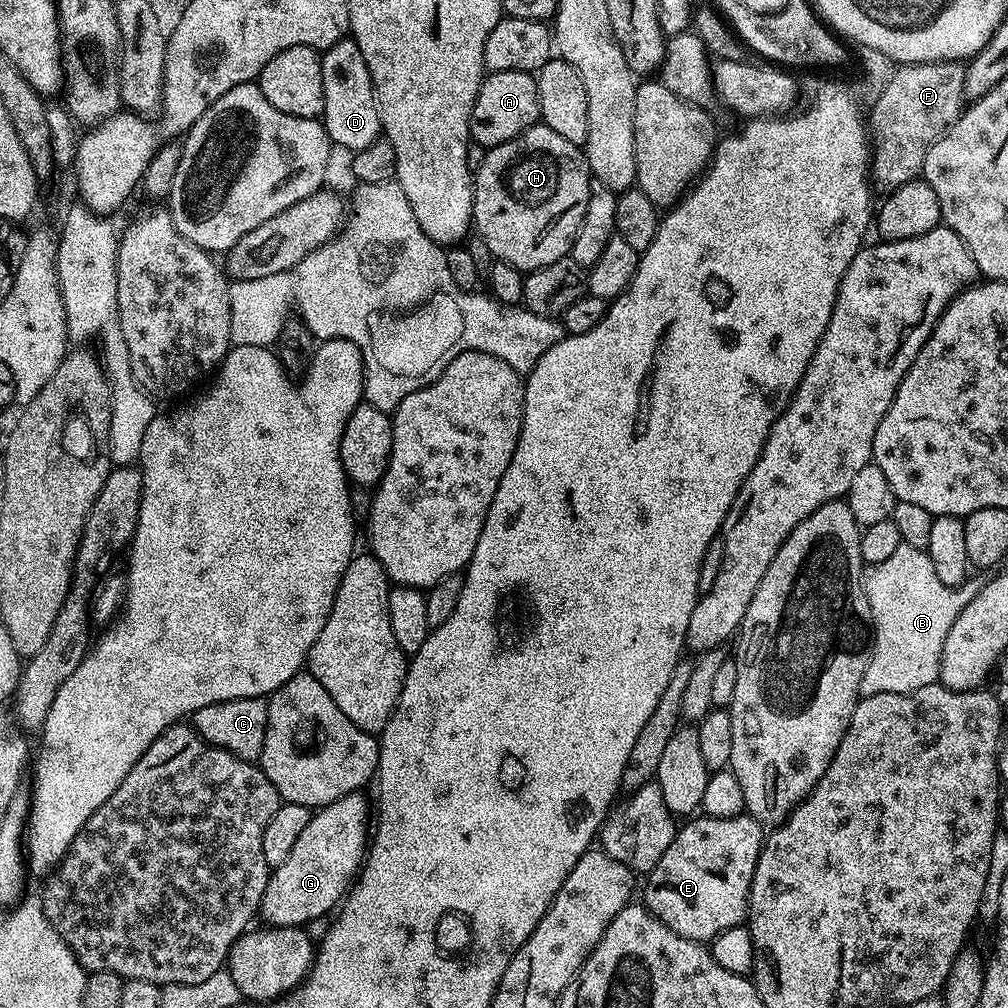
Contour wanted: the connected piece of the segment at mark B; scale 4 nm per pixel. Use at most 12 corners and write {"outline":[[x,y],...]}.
{"outline":[[903,542],[867,569],[861,696],[937,683],[946,634],[981,581],[946,586]]}

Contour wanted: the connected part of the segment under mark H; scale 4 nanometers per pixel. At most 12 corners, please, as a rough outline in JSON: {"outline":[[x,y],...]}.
{"outline":[[543,122],[487,149],[472,223],[527,274],[590,202],[581,145]]}

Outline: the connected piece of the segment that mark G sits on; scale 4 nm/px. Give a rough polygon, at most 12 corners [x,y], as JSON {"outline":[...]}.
{"outline":[[346,794],[306,822],[271,869],[273,928],[327,917],[370,843],[368,800]]}

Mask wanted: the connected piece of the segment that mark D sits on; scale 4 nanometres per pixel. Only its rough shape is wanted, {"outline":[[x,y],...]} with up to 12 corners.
{"outline":[[351,38],[323,49],[322,123],[348,154],[381,139],[372,75]]}

